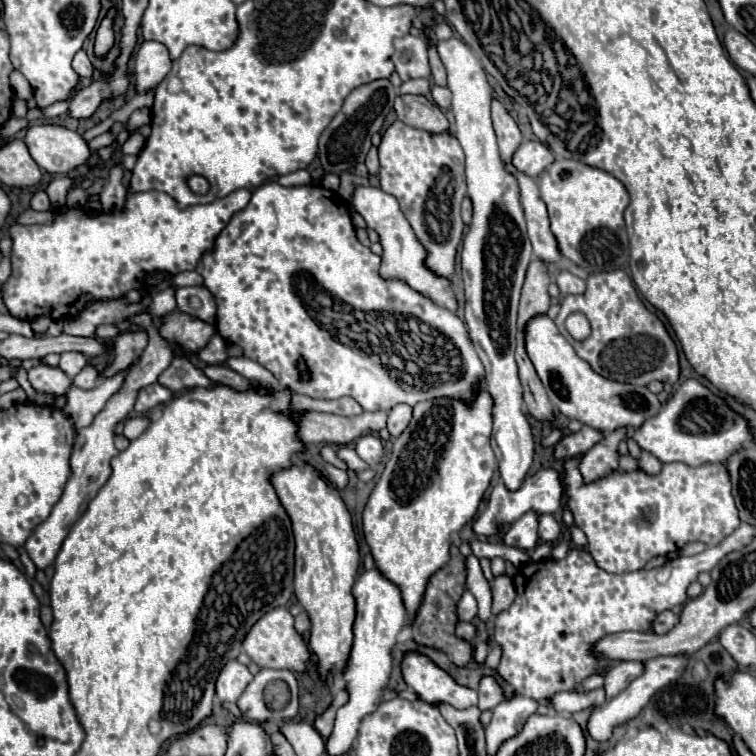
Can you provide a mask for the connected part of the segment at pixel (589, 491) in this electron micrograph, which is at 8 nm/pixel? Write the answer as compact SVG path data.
M582 457L564 461L564 495L566 507L574 513L574 525L580 527L588 539L588 553L596 565L608 573L628 573L642 569L652 557L680 551L686 543L702 541L706 545L720 543L726 535L740 527L738 509L732 497L732 483L726 465L706 463L702 467L690 467L686 463L664 463L658 475L636 471L612 471L598 481L586 483L580 473Z

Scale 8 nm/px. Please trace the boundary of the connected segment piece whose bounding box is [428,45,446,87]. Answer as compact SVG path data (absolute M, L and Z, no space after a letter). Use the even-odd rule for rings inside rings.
M434 45L430 47L428 55L430 55L430 67L432 67L432 81L434 81L434 85L446 87L446 71L442 67L442 61L438 59L438 53L436 53Z

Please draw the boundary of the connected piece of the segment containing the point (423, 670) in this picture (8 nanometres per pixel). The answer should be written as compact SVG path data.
M406 653L402 673L408 687L412 687L424 703L450 703L458 709L478 703L478 693L474 689L460 687L446 671L418 653Z

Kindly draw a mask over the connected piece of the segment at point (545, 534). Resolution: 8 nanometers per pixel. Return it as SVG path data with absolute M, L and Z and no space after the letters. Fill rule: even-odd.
M540 515L538 517L538 535L542 541L556 541L560 535L560 525L552 515Z

